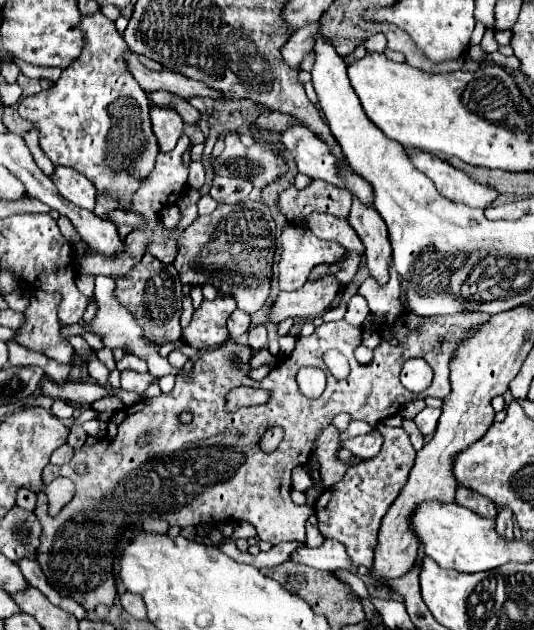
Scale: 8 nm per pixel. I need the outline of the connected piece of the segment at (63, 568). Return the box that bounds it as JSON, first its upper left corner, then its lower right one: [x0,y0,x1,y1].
[34,311,490,613]

